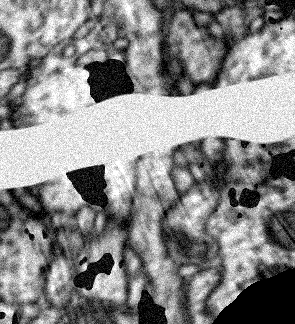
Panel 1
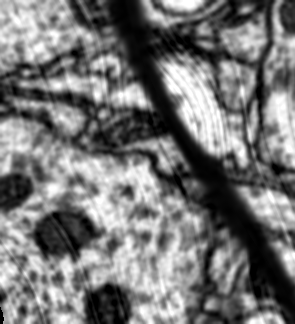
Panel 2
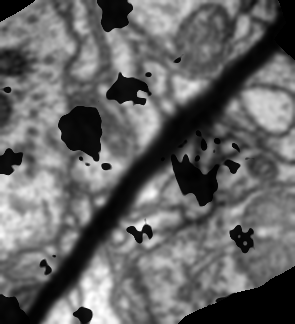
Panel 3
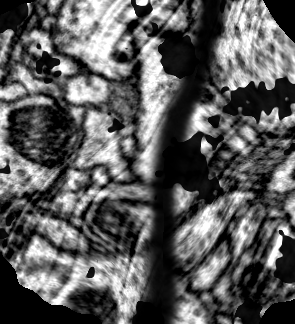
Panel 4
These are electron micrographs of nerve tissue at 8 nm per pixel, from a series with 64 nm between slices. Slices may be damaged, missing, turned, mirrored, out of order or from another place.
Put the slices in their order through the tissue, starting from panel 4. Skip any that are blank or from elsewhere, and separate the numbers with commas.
4, 1, 3, 2

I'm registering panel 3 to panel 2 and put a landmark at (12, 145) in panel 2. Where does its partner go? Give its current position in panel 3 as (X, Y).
(46, 42)

